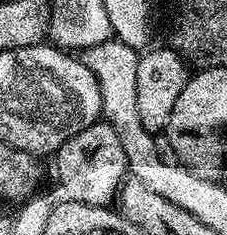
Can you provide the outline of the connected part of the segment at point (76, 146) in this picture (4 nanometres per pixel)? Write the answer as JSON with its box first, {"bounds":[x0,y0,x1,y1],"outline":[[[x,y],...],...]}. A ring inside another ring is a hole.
{"bounds":[55,122,129,206],"outline":[[[98,122],[87,126],[87,130],[79,130],[79,134],[72,136],[55,153],[57,159],[57,180],[61,183],[64,195],[75,202],[84,204],[99,204],[109,206],[116,201],[117,193],[121,191],[122,184],[127,179],[129,163],[123,154],[123,142],[119,142],[119,134],[107,122]]]}

